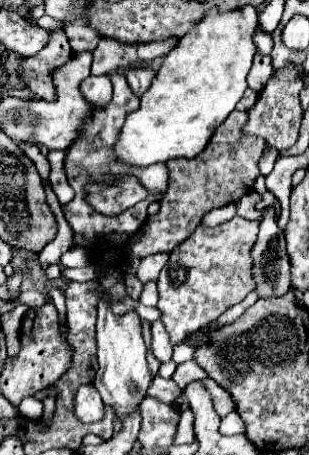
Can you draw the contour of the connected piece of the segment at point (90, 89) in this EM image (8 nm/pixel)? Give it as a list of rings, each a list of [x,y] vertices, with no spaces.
[[[108,75],[88,77],[88,79],[82,81],[80,91],[82,91],[84,99],[94,107],[94,111],[100,111],[112,99],[112,83],[110,83],[110,77]]]

